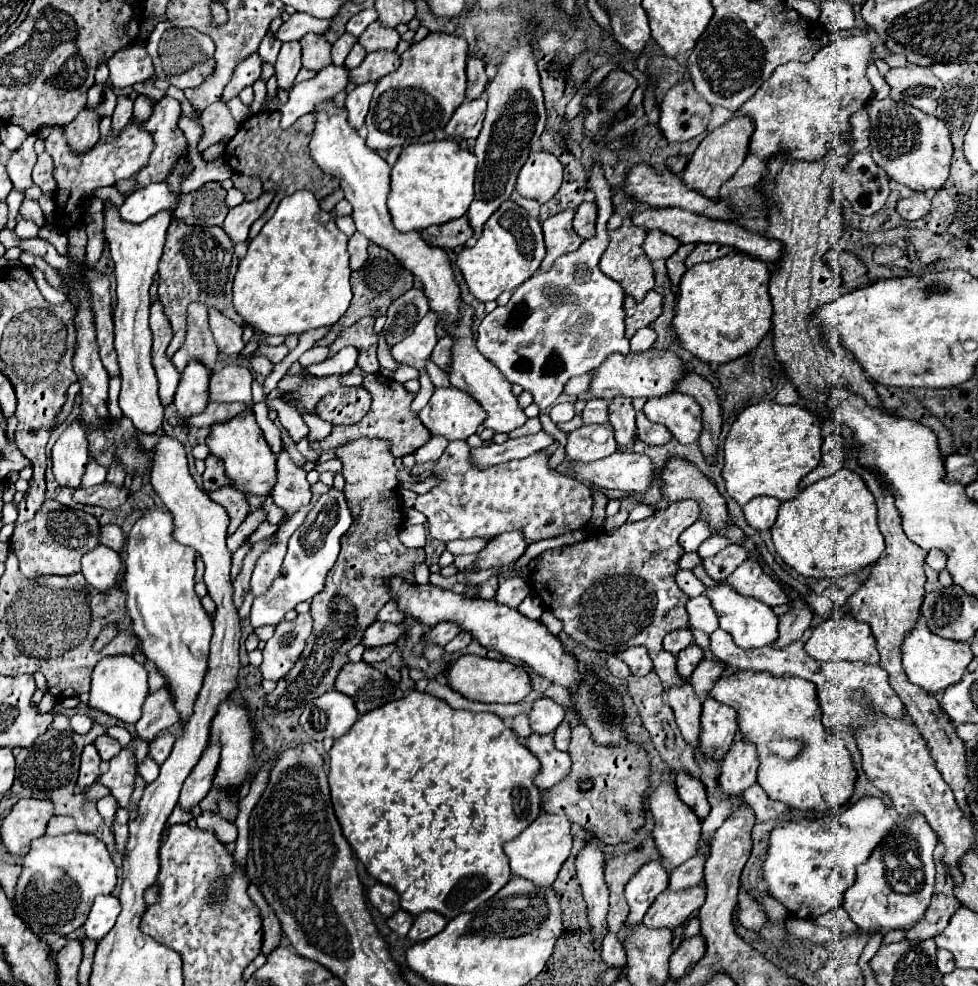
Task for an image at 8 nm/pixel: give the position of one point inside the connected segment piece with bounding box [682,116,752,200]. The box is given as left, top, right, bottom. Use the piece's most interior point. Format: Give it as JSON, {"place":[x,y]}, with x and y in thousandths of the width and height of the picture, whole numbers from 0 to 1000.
{"place":[737,155]}

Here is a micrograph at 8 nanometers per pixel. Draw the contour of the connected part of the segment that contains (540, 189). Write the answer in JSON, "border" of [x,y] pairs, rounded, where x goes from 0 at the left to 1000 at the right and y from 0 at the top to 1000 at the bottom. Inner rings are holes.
{"border":[[[542,154],[528,185],[528,193],[536,201],[560,205],[575,187],[575,166],[562,154]]]}

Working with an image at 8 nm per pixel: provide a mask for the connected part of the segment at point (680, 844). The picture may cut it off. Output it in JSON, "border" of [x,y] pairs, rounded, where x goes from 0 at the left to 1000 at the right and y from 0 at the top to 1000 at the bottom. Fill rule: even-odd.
{"border":[[[677,791],[673,795],[673,799],[663,807],[663,817],[665,817],[665,826],[669,828],[669,834],[671,834],[667,848],[671,852],[675,868],[679,870],[679,880],[689,882],[691,878],[695,878],[697,874],[701,874],[703,870],[708,870],[712,866],[714,854],[716,854],[716,832],[706,822],[706,817],[697,813],[689,793]]]}

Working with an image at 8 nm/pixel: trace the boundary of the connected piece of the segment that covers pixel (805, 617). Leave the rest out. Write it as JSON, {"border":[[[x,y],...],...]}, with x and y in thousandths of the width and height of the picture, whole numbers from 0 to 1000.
{"border":[[[808,602],[808,611],[810,611],[810,619],[802,625],[798,625],[798,633],[796,633],[796,641],[798,647],[793,647],[791,657],[804,657],[810,651],[818,649],[822,645],[822,641],[828,637],[828,629],[830,629],[830,619],[820,611],[818,604]]]}

